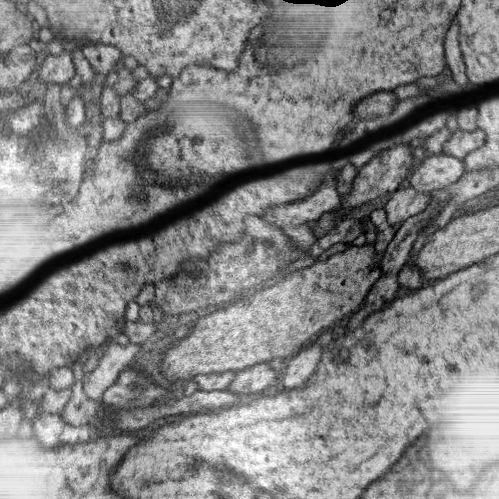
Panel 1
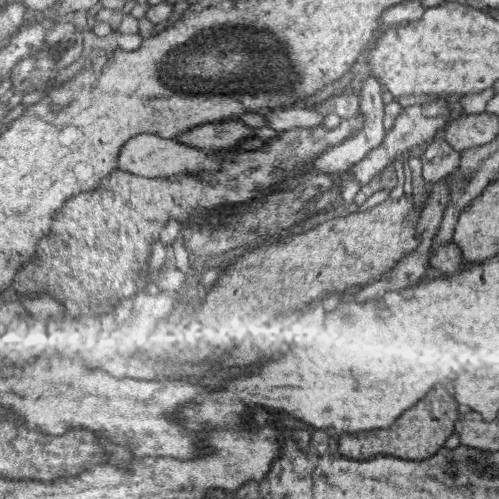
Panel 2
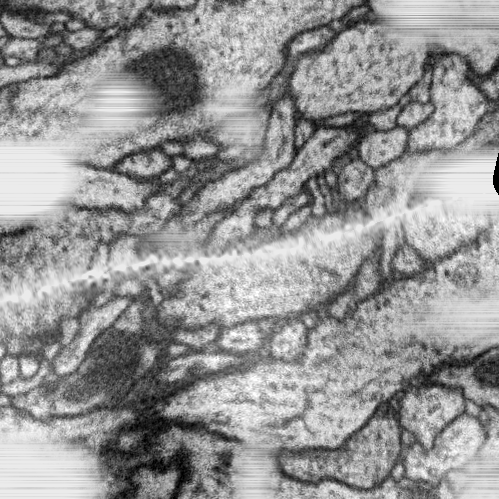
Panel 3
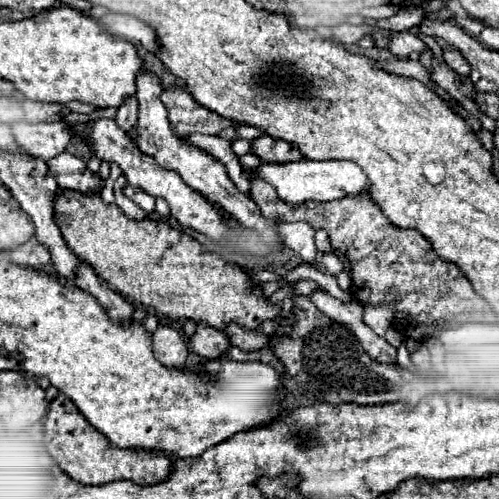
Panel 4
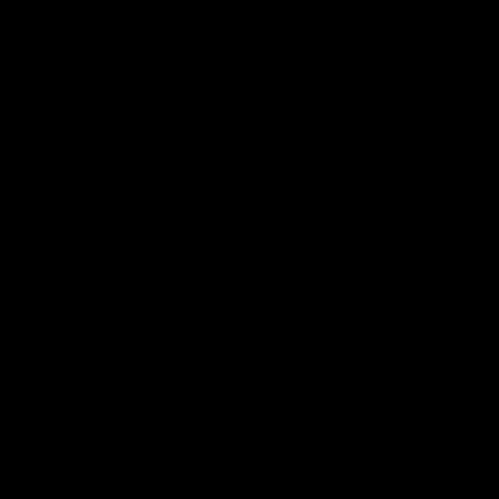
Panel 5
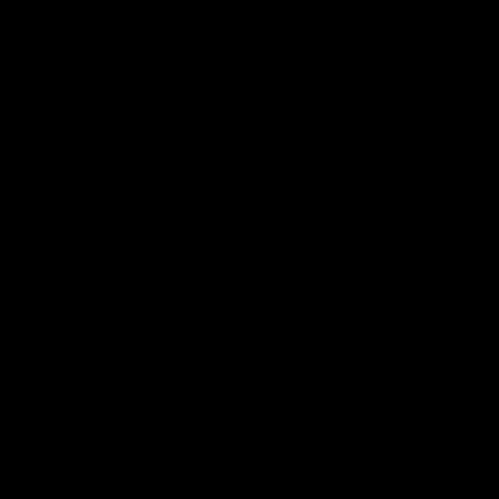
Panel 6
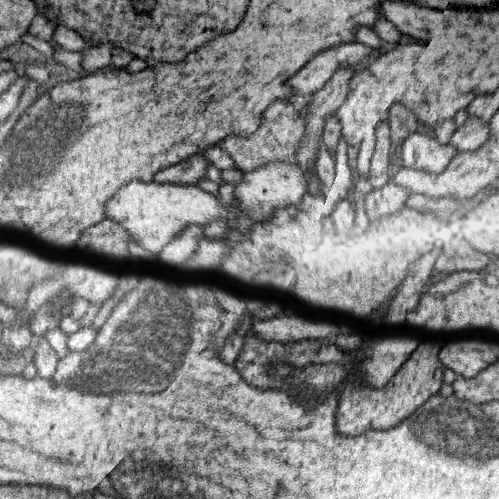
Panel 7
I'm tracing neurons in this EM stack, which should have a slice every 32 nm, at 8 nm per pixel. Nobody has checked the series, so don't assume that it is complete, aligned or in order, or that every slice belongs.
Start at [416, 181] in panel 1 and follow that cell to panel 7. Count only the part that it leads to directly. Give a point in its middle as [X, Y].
[416, 151]

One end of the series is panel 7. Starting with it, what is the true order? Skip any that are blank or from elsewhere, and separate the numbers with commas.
7, 4, 3, 2, 1

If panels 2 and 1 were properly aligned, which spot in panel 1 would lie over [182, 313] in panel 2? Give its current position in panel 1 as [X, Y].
[154, 355]

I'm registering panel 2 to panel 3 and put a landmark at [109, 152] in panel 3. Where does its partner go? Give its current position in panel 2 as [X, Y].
[178, 123]

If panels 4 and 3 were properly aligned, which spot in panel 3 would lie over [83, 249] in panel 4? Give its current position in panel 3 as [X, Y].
[365, 252]

